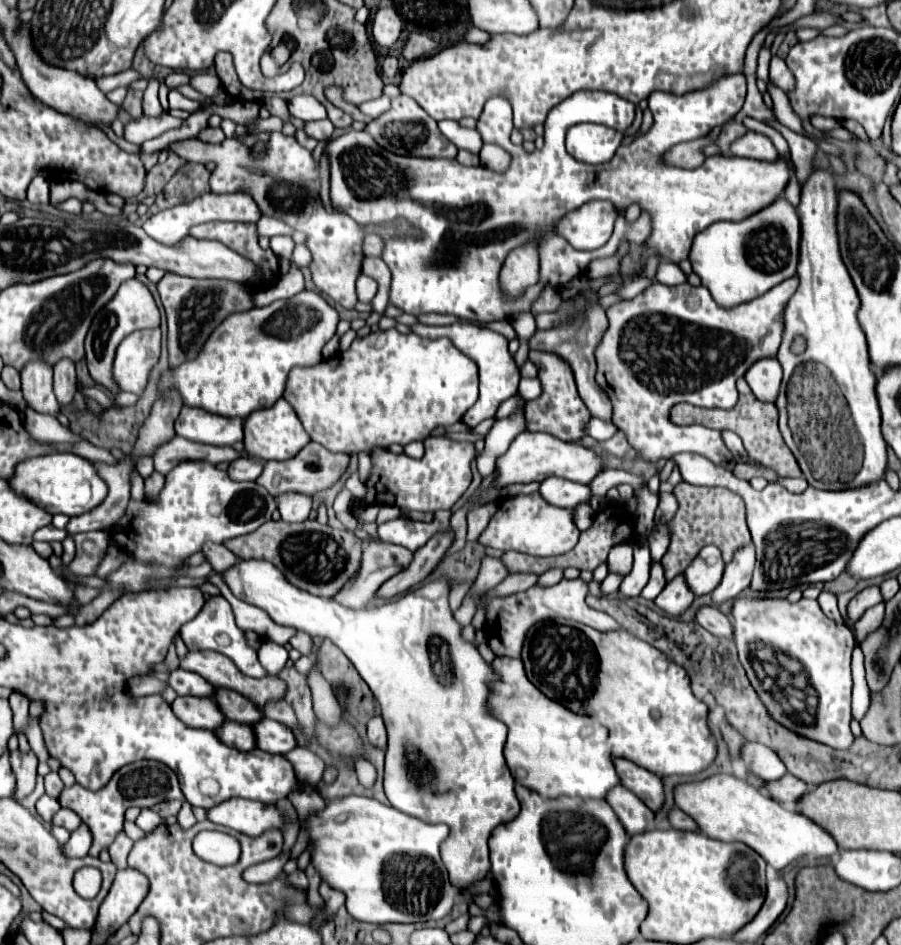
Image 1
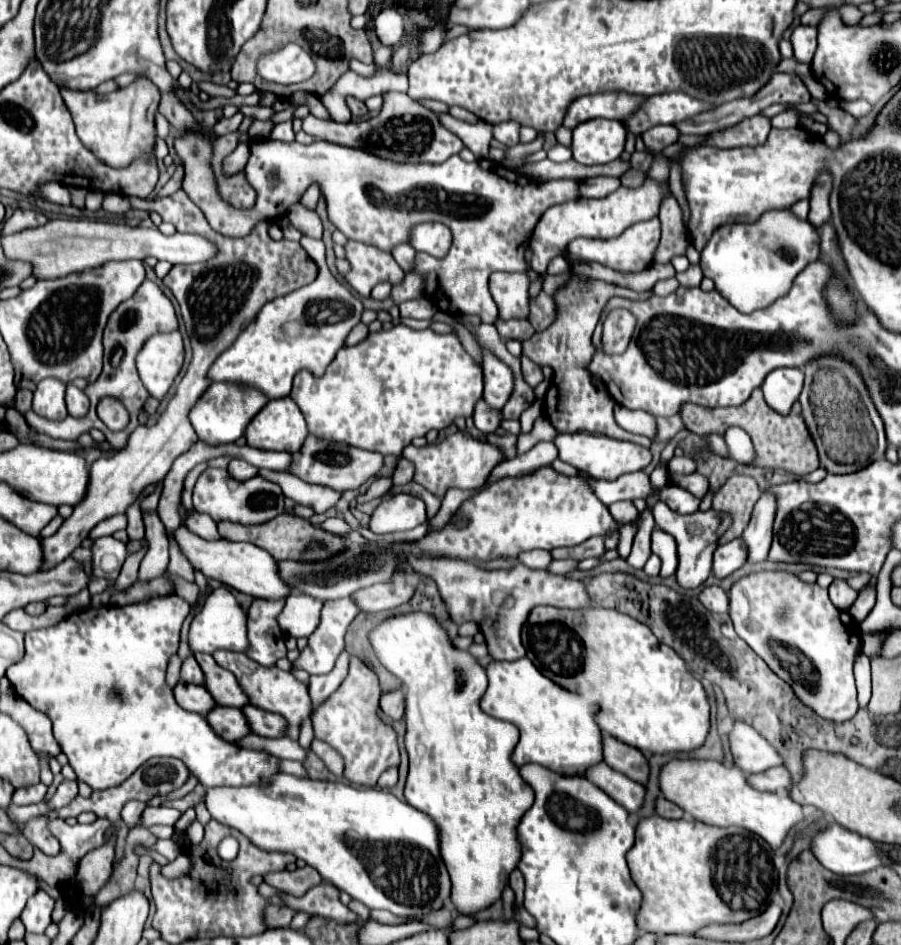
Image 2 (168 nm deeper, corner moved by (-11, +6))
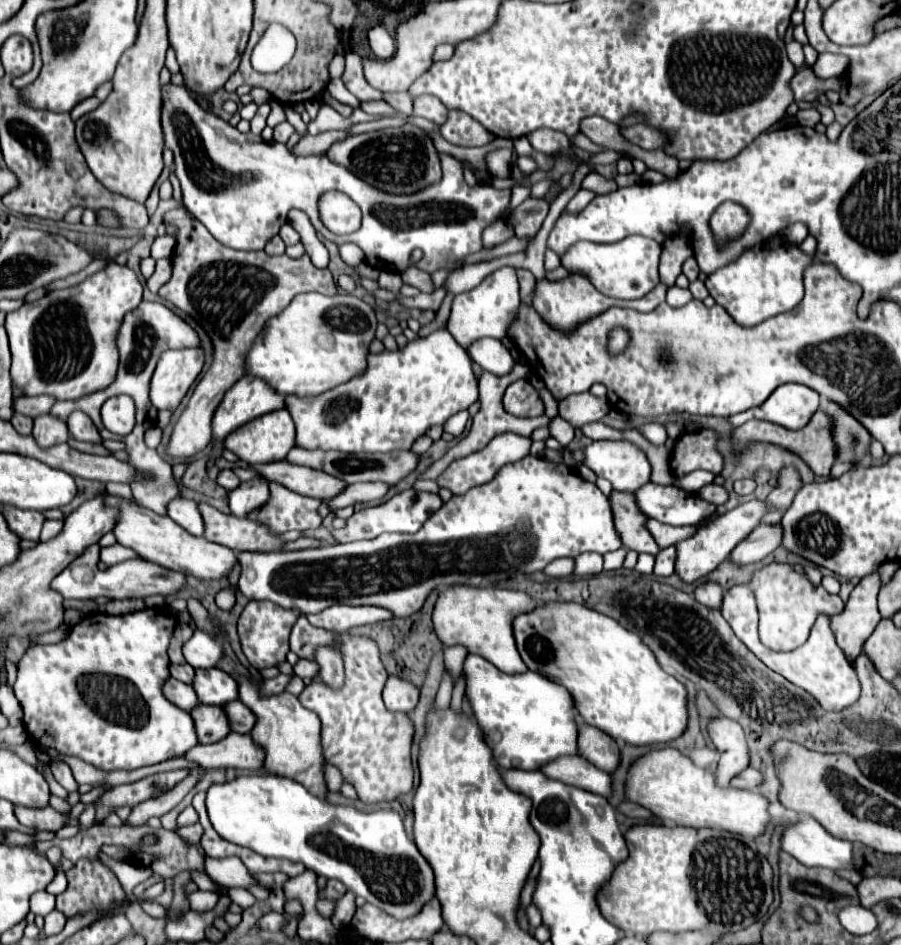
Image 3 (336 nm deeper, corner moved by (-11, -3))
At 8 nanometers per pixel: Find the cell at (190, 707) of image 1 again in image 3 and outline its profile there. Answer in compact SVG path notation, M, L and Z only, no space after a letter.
M172 677L164 683L164 695L168 697L170 703L174 703L176 707L180 707L180 709L184 709L188 713L194 707L200 705L200 701L198 701L196 691L192 689L192 685L184 685L184 683L180 683L180 681L172 679Z

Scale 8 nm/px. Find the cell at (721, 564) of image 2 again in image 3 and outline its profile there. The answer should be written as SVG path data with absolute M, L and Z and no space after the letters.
M758 525L746 539L742 539L734 551L730 553L730 561L734 565L750 565L762 561L768 553L780 547L782 527Z

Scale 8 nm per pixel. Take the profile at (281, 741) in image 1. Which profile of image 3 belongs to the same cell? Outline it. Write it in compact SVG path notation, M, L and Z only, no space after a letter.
M236 699L232 701L232 705L224 705L224 711L228 713L228 719L232 721L232 729L236 733L250 733L254 729L256 717L248 707L244 707L242 701Z

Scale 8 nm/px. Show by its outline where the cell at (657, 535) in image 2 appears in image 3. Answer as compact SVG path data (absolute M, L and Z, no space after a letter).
M612 491L610 505L614 509L616 531L620 533L622 543L628 549L658 555L660 553L658 543L644 529L644 521L648 517L640 517L640 513L636 513L636 505L632 505L632 493L616 493L616 491Z

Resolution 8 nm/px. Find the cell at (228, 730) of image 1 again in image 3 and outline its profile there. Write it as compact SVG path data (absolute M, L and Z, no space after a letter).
M200 705L200 709L192 709L190 715L196 723L196 733L202 743L216 743L228 737L228 733L232 733L224 709L216 709L212 705Z

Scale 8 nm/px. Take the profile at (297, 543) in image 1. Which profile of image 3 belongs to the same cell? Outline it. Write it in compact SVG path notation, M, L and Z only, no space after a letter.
M200 503L200 513L204 515L204 525L206 525L204 539L212 543L226 545L236 553L284 551L284 541L280 539L280 535L270 531L266 525L220 513L218 509L206 503Z

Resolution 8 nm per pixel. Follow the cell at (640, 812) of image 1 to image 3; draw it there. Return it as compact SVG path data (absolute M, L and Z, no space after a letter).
M566 757L564 761L552 761L552 765L548 765L548 769L542 769L542 773L550 779L558 779L566 785L574 785L606 799L612 795L612 777L596 769L584 757Z

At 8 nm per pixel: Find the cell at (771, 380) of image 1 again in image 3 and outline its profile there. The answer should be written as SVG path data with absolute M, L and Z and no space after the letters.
M784 383L774 389L774 393L756 409L726 417L734 427L746 423L748 419L762 419L786 429L802 429L808 417L818 409L820 395L800 383Z

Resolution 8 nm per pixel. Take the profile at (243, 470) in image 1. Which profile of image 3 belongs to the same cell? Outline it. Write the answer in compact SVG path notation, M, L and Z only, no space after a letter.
M222 469L216 481L218 481L218 485L222 485L226 491L232 491L232 489L236 489L236 487L240 485L240 479L238 479L238 475L236 475L232 469Z

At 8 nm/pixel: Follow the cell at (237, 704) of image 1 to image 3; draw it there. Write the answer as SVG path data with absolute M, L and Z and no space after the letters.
M218 667L196 669L196 683L192 683L192 687L204 705L224 707L226 703L238 699L236 679Z

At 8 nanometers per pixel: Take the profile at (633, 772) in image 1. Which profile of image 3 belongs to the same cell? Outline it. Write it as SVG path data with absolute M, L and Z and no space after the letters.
M584 725L580 729L578 737L580 745L580 755L588 759L592 765L606 773L614 773L620 767L622 755L618 751L618 745L612 737L602 733L600 729L592 729L590 725Z

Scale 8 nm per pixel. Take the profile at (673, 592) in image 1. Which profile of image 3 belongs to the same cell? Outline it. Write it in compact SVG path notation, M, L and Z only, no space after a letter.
M748 501L738 505L736 509L714 517L712 521L698 527L694 535L690 535L684 541L678 541L676 547L676 575L684 583L694 583L702 577L706 577L710 571L714 571L722 561L728 559L730 551L756 527L760 525L760 517L766 513L764 501Z

